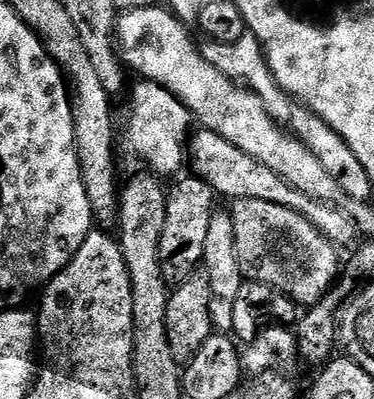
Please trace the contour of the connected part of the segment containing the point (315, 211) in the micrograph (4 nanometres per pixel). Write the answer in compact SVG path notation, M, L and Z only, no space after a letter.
M202 128L200 130L200 132L195 131L193 133L188 146L190 167L192 166L191 171L193 172L193 175L205 181L205 183L213 189L215 195L218 195L219 197L224 196L228 198L228 200L258 200L273 202L280 206L288 206L289 209L304 214L304 216L308 218L308 220L312 222L322 234L328 237L330 241L340 248L344 248L344 246L348 245L355 237L357 239L357 227L343 209L340 209L331 203L320 202L306 196L306 194L289 185L289 183L282 179L276 172L252 158L249 151L246 151L243 147L228 142L210 129Z

